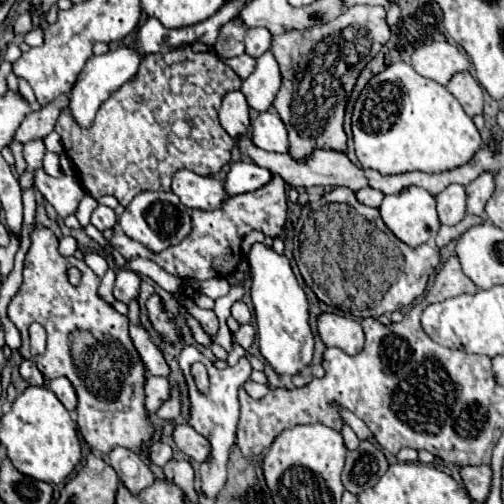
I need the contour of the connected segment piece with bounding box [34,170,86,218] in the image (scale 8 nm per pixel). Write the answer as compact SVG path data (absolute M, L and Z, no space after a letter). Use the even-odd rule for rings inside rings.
M36 170L34 186L40 190L40 194L54 206L54 210L62 218L76 214L76 208L86 194L80 188L80 184L76 184L74 176L66 176L66 180L56 180L48 176L44 170Z

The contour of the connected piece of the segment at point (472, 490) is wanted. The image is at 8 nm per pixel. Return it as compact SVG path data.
M464 466L460 468L460 476L468 496L476 502L486 502L492 486L492 466Z

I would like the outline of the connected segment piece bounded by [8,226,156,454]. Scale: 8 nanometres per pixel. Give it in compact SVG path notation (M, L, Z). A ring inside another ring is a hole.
M32 228L30 232L30 250L24 260L24 280L20 292L10 300L8 304L8 318L16 324L16 328L22 334L22 348L20 354L24 358L34 358L38 370L48 378L68 378L70 384L76 390L76 422L80 428L80 434L90 444L90 448L100 450L102 454L110 454L110 450L122 446L132 450L134 454L140 454L154 436L154 424L148 418L148 412L144 408L144 392L142 384L146 382L146 368L142 368L142 360L138 356L138 350L134 348L130 334L128 334L128 318L118 314L110 304L106 304L98 296L98 284L100 278L84 264L84 260L78 260L74 256L64 258L58 252L58 238L48 228ZM76 266L82 272L82 280L78 286L72 286L66 278L66 268ZM32 322L40 322L46 330L46 350L40 356L30 356L28 350L28 326ZM74 330L78 336L82 334L82 340L78 338L76 344L70 340Z

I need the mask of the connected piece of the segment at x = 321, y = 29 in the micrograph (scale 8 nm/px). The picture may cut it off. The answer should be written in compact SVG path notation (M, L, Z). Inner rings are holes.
M352 6L334 22L274 36L270 52L282 70L282 88L274 108L288 130L290 154L294 158L304 158L316 148L344 152L346 134L342 120L348 94L362 68L380 52L388 38L390 28L382 6Z

